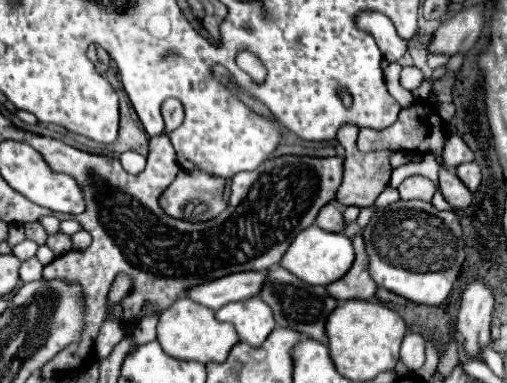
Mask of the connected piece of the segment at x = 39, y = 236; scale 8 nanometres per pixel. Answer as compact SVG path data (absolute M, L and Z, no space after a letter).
M39 222L25 224L25 234L27 238L32 239L39 245L45 244L48 238L45 229Z

